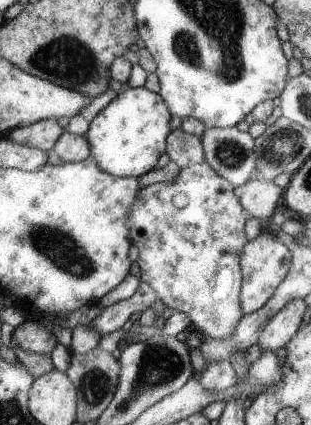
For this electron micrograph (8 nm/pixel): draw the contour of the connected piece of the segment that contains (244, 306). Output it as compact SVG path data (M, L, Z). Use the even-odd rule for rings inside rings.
M270 229L262 231L256 239L246 241L240 262L242 273L240 307L242 313L252 314L265 307L285 278L289 276L292 260L292 251L280 239L276 239Z

